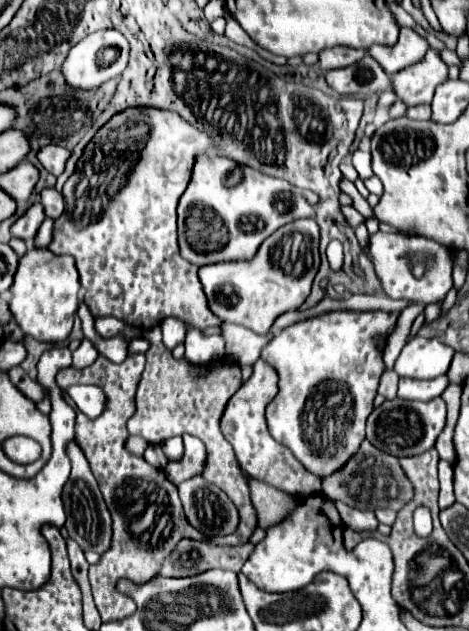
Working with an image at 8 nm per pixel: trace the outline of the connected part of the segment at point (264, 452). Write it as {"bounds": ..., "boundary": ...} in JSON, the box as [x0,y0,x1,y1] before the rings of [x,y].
{"bounds":[220,359,322,497],"boundary":[[[258,359],[252,365],[250,379],[244,381],[242,387],[230,397],[230,401],[226,405],[226,411],[220,419],[220,429],[222,429],[222,435],[226,437],[226,441],[230,441],[230,445],[234,447],[234,453],[236,453],[236,459],[238,459],[242,471],[246,471],[248,475],[252,475],[252,477],[256,477],[264,483],[270,483],[270,485],[278,487],[278,489],[284,489],[288,493],[308,497],[312,493],[322,491],[320,479],[314,473],[310,473],[290,453],[290,449],[276,443],[274,437],[270,437],[268,431],[265,417],[266,403],[270,403],[276,397],[276,393],[278,393],[276,371],[268,363]]]}

